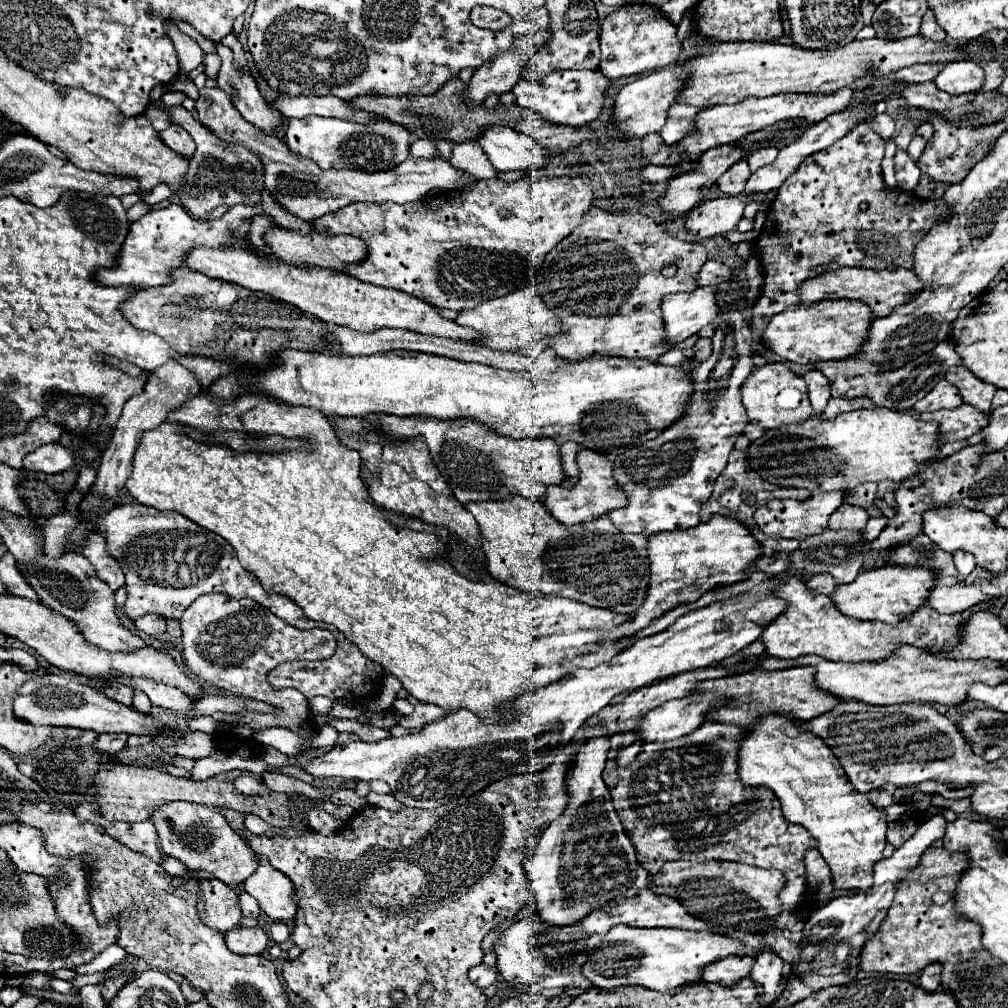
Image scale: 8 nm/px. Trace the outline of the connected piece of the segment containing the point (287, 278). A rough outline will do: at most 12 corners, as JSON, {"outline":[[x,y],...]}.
{"outline":[[245,247],[183,265],[357,331],[477,339],[429,303]]}

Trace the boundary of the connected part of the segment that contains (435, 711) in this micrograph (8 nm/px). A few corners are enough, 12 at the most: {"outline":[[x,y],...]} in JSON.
{"outline":[[417,703],[411,715],[399,719],[405,729],[417,729],[443,719],[447,711]]}

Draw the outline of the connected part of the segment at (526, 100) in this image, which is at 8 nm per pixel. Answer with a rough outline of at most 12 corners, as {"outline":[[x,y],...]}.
{"outline":[[553,71],[519,79],[515,103],[555,125],[599,115],[609,79],[601,71]]}

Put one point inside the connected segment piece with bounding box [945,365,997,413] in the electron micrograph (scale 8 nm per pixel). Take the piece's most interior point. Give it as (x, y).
(972, 390)

